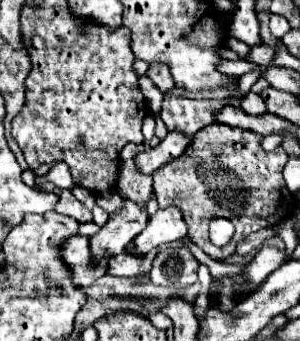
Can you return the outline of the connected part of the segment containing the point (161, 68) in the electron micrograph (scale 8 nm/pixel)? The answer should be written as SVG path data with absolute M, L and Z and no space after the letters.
M151 63L151 65L149 65L149 71L147 71L147 77L161 89L161 93L167 93L169 89L175 87L175 85L173 85L173 77L171 77L167 65Z

